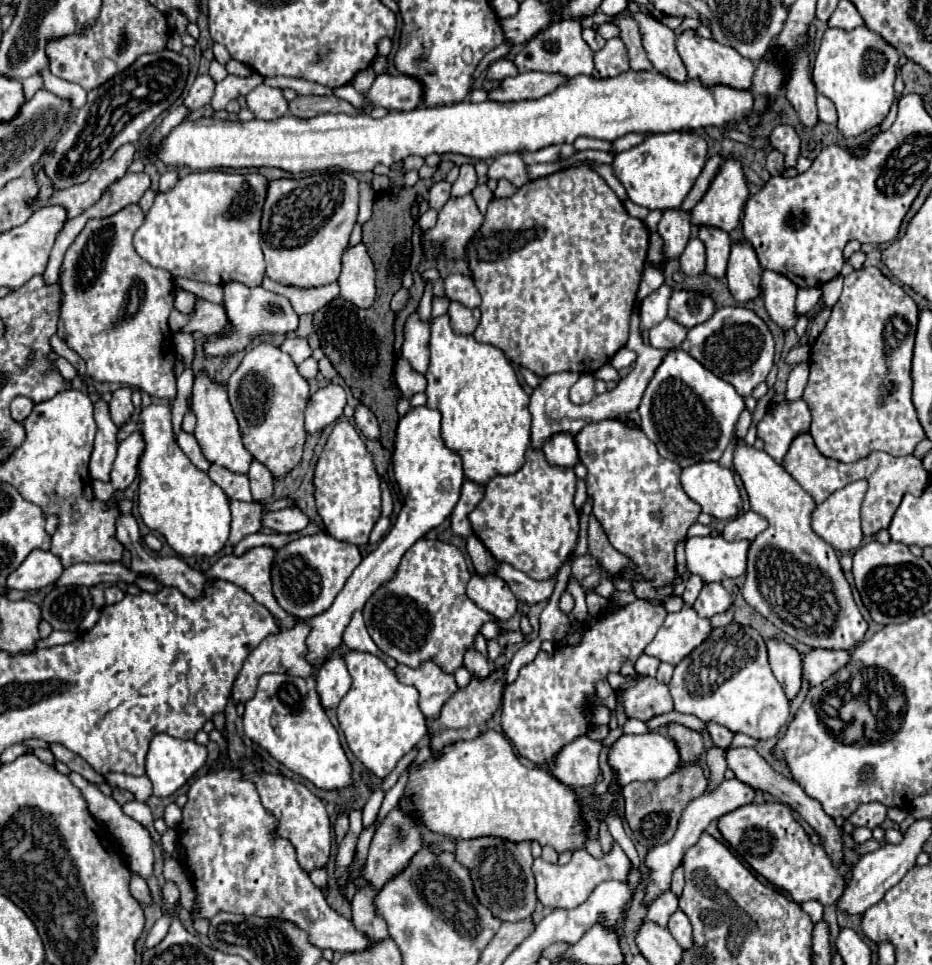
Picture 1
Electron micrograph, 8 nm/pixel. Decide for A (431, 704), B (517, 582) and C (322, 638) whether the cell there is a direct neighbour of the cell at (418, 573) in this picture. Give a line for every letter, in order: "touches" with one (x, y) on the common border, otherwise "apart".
A: touches (423, 662)
B: apart
C: touches (395, 571)

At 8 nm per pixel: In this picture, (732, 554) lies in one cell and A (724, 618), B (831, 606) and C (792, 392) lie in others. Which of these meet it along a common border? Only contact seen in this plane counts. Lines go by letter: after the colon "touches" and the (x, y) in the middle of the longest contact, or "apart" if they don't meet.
A: apart
B: touches (746, 559)
C: apart

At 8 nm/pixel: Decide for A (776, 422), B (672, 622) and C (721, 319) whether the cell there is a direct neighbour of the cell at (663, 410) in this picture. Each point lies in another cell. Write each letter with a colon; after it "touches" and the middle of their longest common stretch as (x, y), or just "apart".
A: apart
B: apart
C: touches (712, 372)

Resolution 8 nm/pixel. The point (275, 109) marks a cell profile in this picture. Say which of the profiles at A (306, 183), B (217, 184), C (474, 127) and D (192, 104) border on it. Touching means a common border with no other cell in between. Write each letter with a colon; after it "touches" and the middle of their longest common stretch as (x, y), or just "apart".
A: apart
B: apart
C: touches (270, 119)
D: apart

